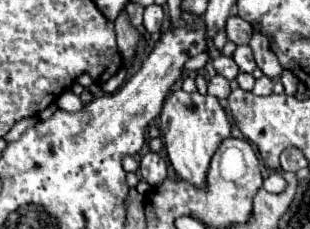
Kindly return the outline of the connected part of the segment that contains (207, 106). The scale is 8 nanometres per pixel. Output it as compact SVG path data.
M174 90L164 102L160 114L160 130L168 158L178 178L184 178L196 188L202 188L212 154L222 144L222 140L230 136L230 120L220 102L210 94L202 96L200 92L188 94L184 90Z

